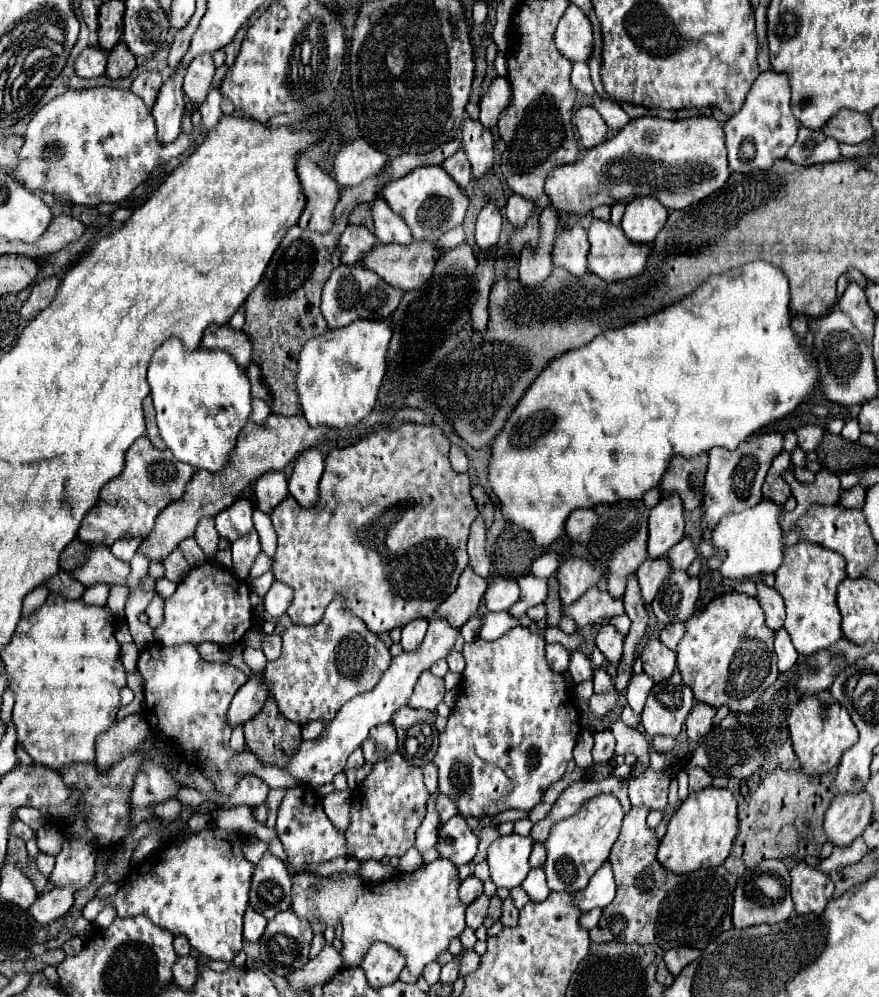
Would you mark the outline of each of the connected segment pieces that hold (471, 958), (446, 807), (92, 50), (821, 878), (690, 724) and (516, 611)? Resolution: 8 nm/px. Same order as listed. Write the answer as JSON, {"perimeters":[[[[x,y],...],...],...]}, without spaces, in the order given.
{"perimeters":[[[[466,950],[466,952],[462,954],[462,960],[460,960],[460,976],[466,978],[468,974],[476,972],[478,964],[480,964],[480,956],[478,956],[476,952],[468,952],[468,950]]],[[[438,796],[436,798],[436,812],[440,816],[440,822],[444,824],[446,820],[450,820],[456,814],[456,806],[452,804],[452,800],[448,800],[448,796]]],[[[88,46],[76,58],[76,72],[82,78],[94,78],[106,72],[108,52],[100,46]]],[[[798,862],[790,870],[790,876],[792,876],[792,884],[790,884],[792,900],[796,912],[798,914],[824,912],[834,892],[834,882],[830,880],[830,876],[816,868],[810,868],[806,862]]],[[[698,702],[692,712],[686,718],[686,732],[690,740],[700,740],[702,736],[706,736],[712,728],[716,716],[716,708],[712,708],[710,704],[702,704]]],[[[524,576],[518,580],[520,584],[520,600],[512,606],[512,616],[522,616],[526,614],[528,608],[542,604],[546,600],[548,594],[548,580],[546,578],[538,578],[538,576]]]]}

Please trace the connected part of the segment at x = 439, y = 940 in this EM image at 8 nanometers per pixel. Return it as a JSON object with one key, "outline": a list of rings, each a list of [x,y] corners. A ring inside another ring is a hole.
{"outline":[[[438,858],[430,864],[420,866],[416,872],[410,874],[398,874],[400,878],[380,882],[380,884],[364,884],[362,878],[352,874],[334,874],[330,878],[320,878],[312,874],[296,874],[292,880],[292,910],[296,916],[310,920],[312,908],[318,908],[318,916],[322,910],[324,922],[342,922],[344,934],[350,932],[350,968],[356,968],[368,948],[376,942],[386,942],[394,950],[398,950],[406,958],[406,968],[414,976],[422,976],[422,970],[430,962],[438,962],[438,956],[448,950],[452,938],[460,938],[460,934],[466,928],[464,922],[464,904],[460,904],[458,898],[458,870],[450,860]]]}

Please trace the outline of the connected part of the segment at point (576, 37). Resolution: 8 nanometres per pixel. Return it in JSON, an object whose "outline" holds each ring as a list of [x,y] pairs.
{"outline":[[[568,6],[554,34],[556,48],[568,60],[586,60],[592,52],[592,24],[576,6]]]}

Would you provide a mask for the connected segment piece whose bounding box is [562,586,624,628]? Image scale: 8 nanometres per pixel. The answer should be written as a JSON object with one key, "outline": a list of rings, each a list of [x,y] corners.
{"outline":[[[592,586],[574,604],[562,606],[562,614],[572,618],[578,628],[584,628],[588,624],[596,624],[604,618],[620,616],[622,612],[624,612],[622,600],[616,600],[616,598],[608,596],[608,592],[602,592],[598,586]]]}

